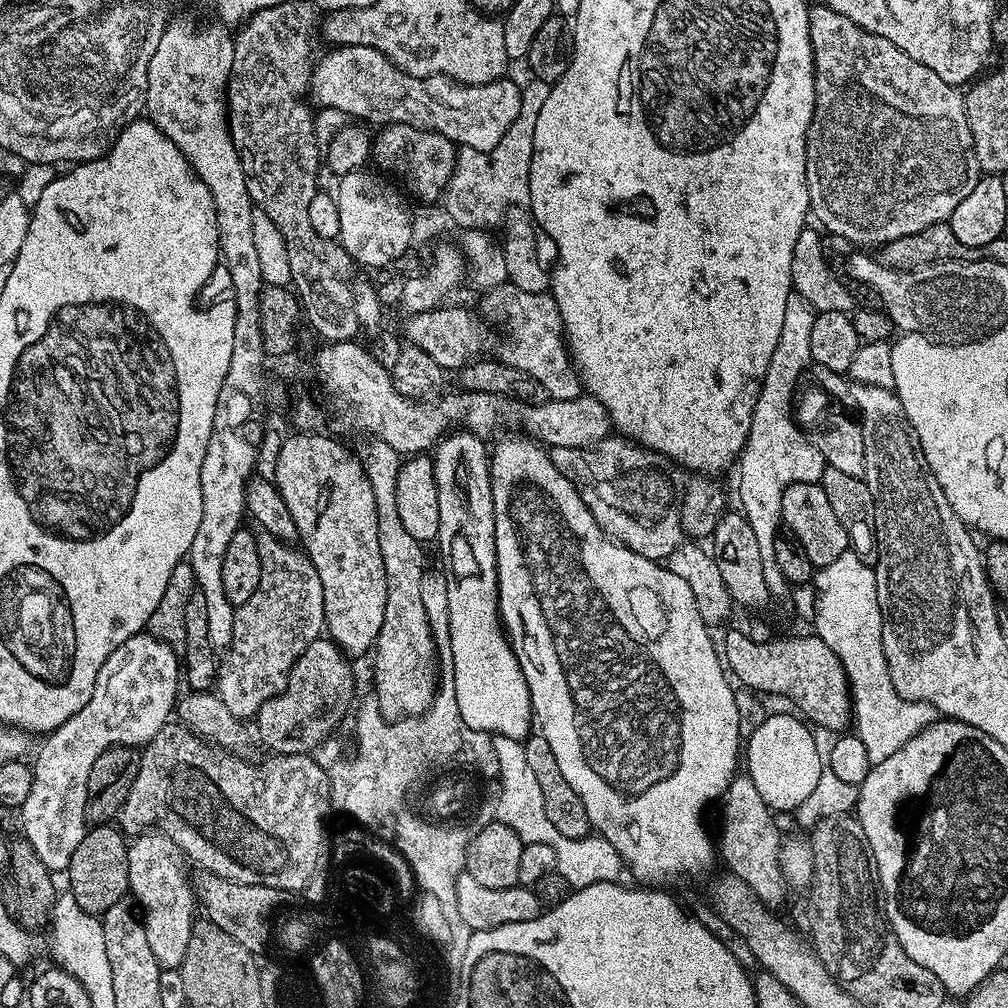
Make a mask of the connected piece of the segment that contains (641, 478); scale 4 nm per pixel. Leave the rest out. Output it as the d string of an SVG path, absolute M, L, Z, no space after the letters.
M619 434L609 435L607 440L590 448L552 448L552 461L572 480L573 486L580 491L580 496L604 531L604 535L611 536L620 544L625 544L636 554L650 558L657 562L667 561L670 554L685 539L683 516L680 513L682 501L681 469L675 460L662 453L646 448L631 438Z

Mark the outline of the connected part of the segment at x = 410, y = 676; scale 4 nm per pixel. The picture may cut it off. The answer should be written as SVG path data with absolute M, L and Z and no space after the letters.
M368 438L365 444L355 445L356 457L360 459L366 478L374 489L374 506L378 506L378 547L382 549L382 562L386 566L386 614L382 618L382 630L374 645L376 656L376 693L374 699L380 713L390 720L405 716L423 716L432 706L438 687L436 672L436 640L432 637L432 624L428 621L428 608L424 605L424 548L406 530L402 517L398 514L398 470L402 463L402 453L394 450L385 440Z

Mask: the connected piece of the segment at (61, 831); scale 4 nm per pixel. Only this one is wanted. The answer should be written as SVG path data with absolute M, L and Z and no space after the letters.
M147 634L131 636L102 662L90 702L74 718L47 733L48 741L31 765L33 785L18 815L24 827L23 839L34 846L49 872L63 873L74 850L78 850L78 842L82 842L85 829L80 824L85 823L88 779L94 762L108 748L139 749L149 744L173 719L180 684L182 688L182 660L177 649Z

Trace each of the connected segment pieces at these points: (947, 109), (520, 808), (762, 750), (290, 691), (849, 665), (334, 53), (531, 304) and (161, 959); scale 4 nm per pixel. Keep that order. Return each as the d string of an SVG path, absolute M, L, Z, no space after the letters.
M820 2L820 5L809 7L808 17L810 18L810 42L814 54L814 90L816 101L814 102L814 114L810 122L810 130L806 138L806 182L810 202L808 207L811 215L816 216L836 236L849 240L852 246L859 246L864 250L879 249L881 244L894 242L894 238L906 238L906 234L918 234L918 230L926 230L926 226L943 224L954 214L954 206L978 186L982 171L978 165L975 146L972 141L970 126L966 122L966 106L964 105L964 92L957 85L946 82L934 74L922 62L910 58L894 42L882 38L878 34L870 34L862 30L846 14L838 14L838 10L828 7L827 3Z
M492 736L492 745L498 754L500 771L500 798L496 801L499 823L510 826L525 844L549 844L556 855L556 872L569 884L569 889L585 888L598 882L619 881L620 871L625 871L626 865L607 838L599 834L589 834L575 840L554 831L552 823L546 818L542 786L538 786L538 778L534 778L530 762L526 762L523 743L514 738Z
M784 712L777 716L765 715L763 724L747 739L744 750L744 760L748 762L747 775L776 814L795 813L813 793L826 767L819 761L813 729L799 715L796 716L787 716Z
M321 638L310 642L294 662L286 690L268 702L262 702L254 717L254 732L260 735L269 753L281 756L312 754L353 707L352 695L356 692L356 676L352 673L353 661L338 647L335 640Z
M851 550L842 554L830 566L819 569L814 576L816 590L816 618L814 632L838 654L838 662L846 670L848 685L852 690L852 719L854 732L862 740L862 745L869 755L869 762L881 764L890 754L894 754L906 742L910 742L923 728L935 724L938 713L934 706L930 706L921 700L907 700L894 690L894 682L890 678L890 670L886 666L886 654L882 650L882 610L878 606L878 582L876 581L876 569L871 563Z
M342 44L327 50L312 69L311 99L320 108L337 108L347 117L357 116L357 121L369 125L409 124L418 130L442 134L460 148L489 152L502 142L522 110L521 85L509 78L485 84L460 84L449 76L412 76L370 46Z
M507 282L487 289L483 296L480 304L481 315L490 322L492 320L506 326L508 342L500 356L502 361L515 369L526 370L528 374L537 378L553 400L569 401L570 398L580 396L580 376L575 364L571 362L561 311L558 310L558 304L552 294L549 291L522 290L521 287Z
M159 830L137 835L128 845L128 887L146 926L150 950L154 950L154 958L160 963L161 969L179 969L182 958L186 958L186 946L190 944L192 925L198 916L193 881L180 865L185 860L179 846Z

